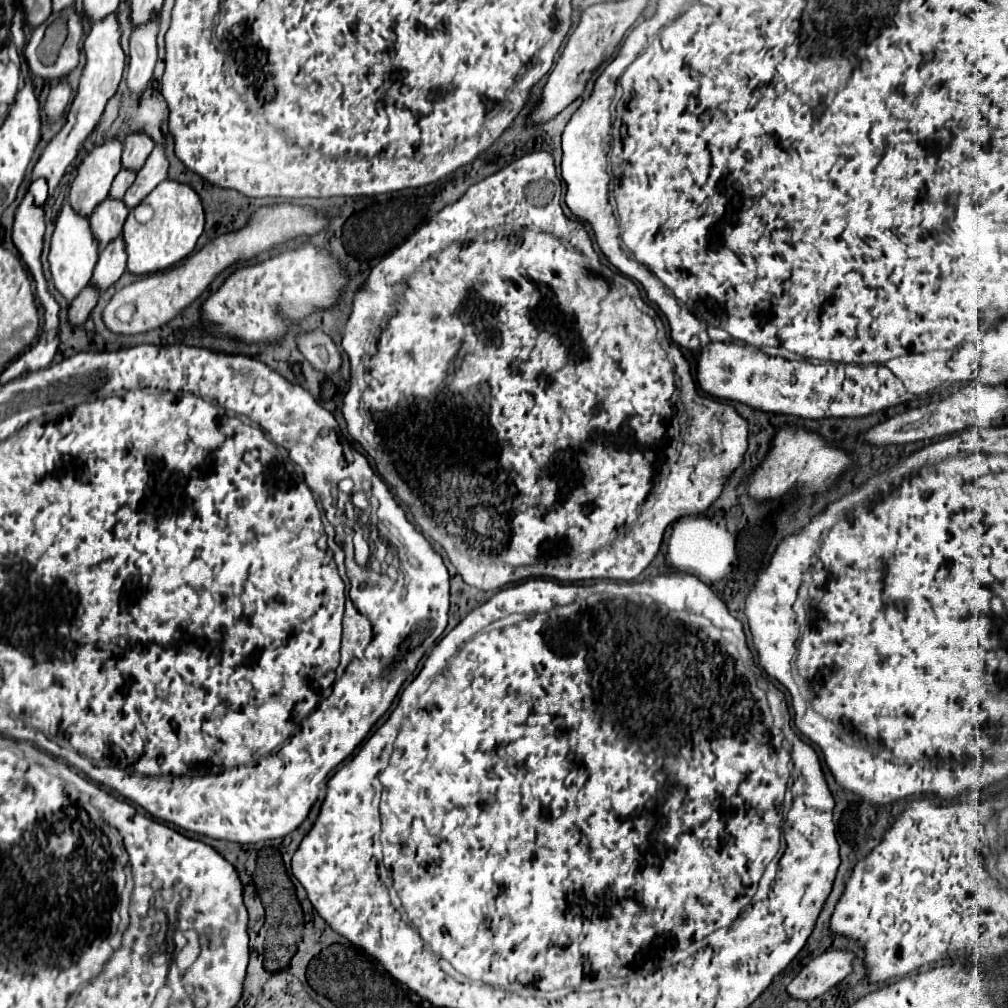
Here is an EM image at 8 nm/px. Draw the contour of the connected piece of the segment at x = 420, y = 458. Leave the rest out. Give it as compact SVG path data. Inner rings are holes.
M546 151L528 153L502 171L472 185L462 199L436 213L404 245L378 263L372 269L366 287L356 293L352 315L344 327L342 349L352 363L352 385L344 397L342 413L348 421L350 435L374 459L378 473L396 499L406 503L402 507L412 513L414 525L446 551L450 563L468 585L482 591L500 589L530 577L548 577L562 583L582 579L636 579L656 557L664 529L674 519L704 513L742 465L748 447L748 423L728 403L720 403L706 395L700 397L688 361L682 357L678 346L666 337L658 313L642 300L638 287L628 277L616 275L610 267L600 263L580 222L566 219L562 213L560 179L556 175L554 157ZM508 223L514 229L514 237L506 237ZM468 383L472 383L472 393L446 393L452 385L454 391L466 391L464 385L468 387ZM680 417L678 429L672 427L672 419ZM490 425L498 443L490 443ZM678 447L676 463L672 463L668 475L664 475L664 469L658 471L656 467L666 467L668 453Z

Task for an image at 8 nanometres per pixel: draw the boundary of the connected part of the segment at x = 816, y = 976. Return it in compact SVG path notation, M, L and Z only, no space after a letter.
M848 949L824 951L812 959L788 985L788 993L796 999L816 999L852 973L856 953Z

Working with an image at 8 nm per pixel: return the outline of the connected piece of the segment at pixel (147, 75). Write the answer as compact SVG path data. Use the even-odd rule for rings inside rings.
M160 19L148 27L148 31L134 31L130 37L130 67L126 85L130 93L142 93L152 79L152 71L156 65L156 33Z

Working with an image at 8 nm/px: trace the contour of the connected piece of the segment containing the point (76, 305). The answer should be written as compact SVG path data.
M90 285L84 289L84 293L80 293L72 303L70 303L70 309L68 309L68 321L72 327L82 327L90 315L90 311L94 309L98 301L98 295L96 291L90 289Z

